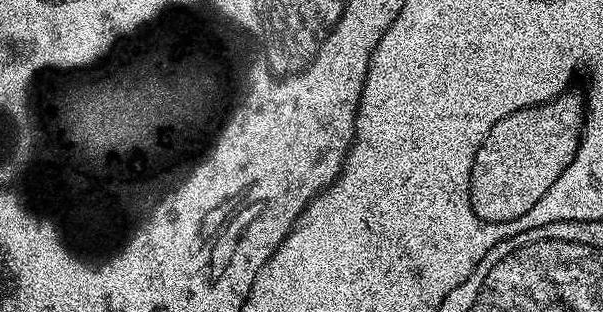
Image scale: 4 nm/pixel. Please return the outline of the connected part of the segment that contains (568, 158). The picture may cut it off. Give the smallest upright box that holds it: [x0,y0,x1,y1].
[473,92,585,222]

